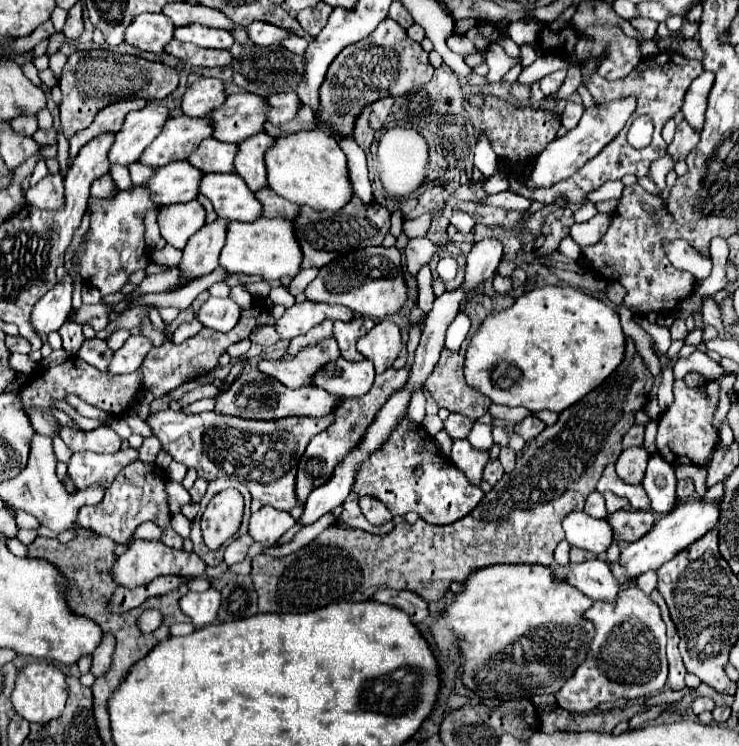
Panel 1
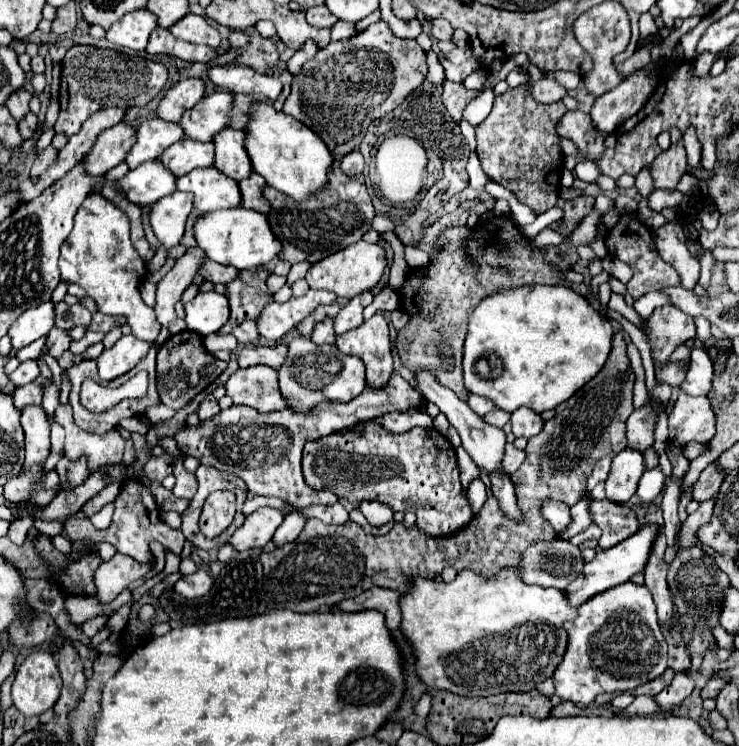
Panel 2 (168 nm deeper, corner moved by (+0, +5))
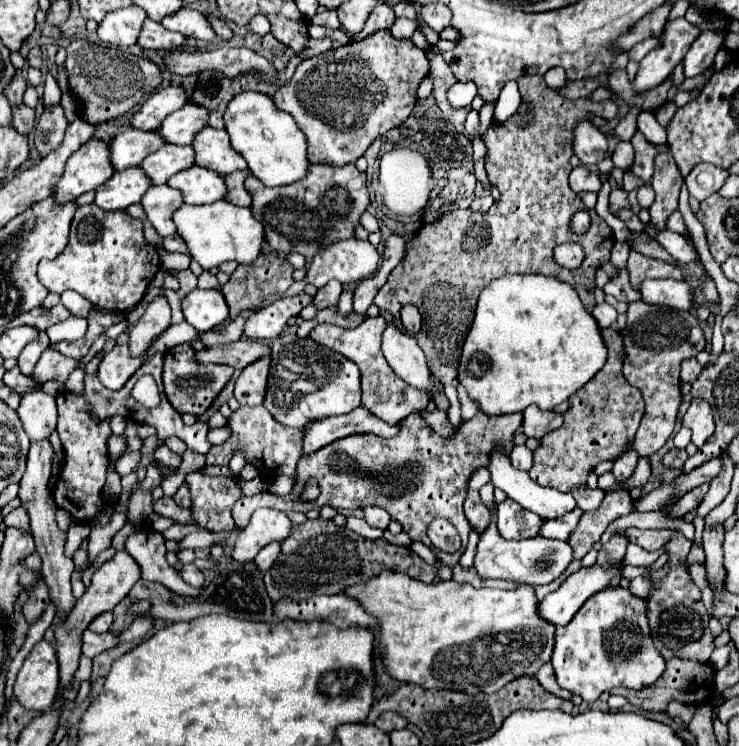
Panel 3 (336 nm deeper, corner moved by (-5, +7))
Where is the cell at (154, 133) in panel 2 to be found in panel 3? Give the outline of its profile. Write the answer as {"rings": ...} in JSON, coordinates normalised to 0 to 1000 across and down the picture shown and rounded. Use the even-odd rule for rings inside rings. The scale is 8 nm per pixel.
{"rings":[[[171,172],[149,193],[152,198],[152,223],[168,228],[176,223],[189,223],[198,209],[219,198],[225,190],[211,177]]]}

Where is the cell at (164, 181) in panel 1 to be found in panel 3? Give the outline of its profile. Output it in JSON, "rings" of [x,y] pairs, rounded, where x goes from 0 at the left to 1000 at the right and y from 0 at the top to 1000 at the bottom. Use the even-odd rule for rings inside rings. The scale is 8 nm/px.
{"rings":[[[168,225],[130,252],[127,271],[141,282],[171,282],[179,273],[189,273],[203,249],[208,247],[192,225]]]}

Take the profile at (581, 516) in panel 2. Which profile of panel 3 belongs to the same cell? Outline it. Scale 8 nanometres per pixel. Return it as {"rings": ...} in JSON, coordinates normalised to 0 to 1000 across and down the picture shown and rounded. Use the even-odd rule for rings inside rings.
{"rings":[[[777,681],[774,686],[769,686],[769,689],[763,689],[760,694],[755,694],[755,697],[742,697],[742,700],[736,700],[733,702],[733,710],[731,710],[731,716],[733,718],[742,718],[742,721],[755,721],[755,724],[769,724],[769,718],[779,710],[779,705],[782,705],[782,700],[785,700],[785,692],[788,692],[790,686],[785,684],[785,681]]]}

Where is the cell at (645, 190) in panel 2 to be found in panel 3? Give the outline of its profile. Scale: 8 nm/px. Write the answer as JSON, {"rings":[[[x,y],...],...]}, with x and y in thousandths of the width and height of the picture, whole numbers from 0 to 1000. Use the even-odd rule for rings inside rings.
{"rings":[[[866,249],[866,252],[863,252],[863,271],[866,271],[866,276],[869,276],[869,279],[880,279],[882,268],[885,268],[885,255],[882,255],[882,249]]]}

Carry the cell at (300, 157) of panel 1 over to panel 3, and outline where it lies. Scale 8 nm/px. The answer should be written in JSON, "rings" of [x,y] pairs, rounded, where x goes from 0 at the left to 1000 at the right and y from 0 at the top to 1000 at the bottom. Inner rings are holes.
{"rings":[[[327,123],[325,129],[317,129],[314,139],[309,139],[309,150],[303,153],[303,164],[314,198],[327,206],[341,233],[360,249],[398,247],[417,233],[419,214],[414,180],[390,150],[371,139],[365,129],[352,123]]]}

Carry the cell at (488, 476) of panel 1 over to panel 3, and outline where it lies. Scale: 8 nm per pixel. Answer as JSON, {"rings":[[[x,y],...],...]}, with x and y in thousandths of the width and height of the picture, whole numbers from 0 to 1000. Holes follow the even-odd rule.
{"rings":[[[693,668],[674,676],[674,713],[685,724],[709,724],[731,713],[733,694],[723,686],[706,681]]]}

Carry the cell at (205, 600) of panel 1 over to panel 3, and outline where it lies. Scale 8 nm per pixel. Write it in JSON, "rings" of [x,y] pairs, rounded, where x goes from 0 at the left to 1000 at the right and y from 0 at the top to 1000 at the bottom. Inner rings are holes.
{"rings":[[[241,756],[238,761],[244,761],[244,772],[252,783],[257,783],[260,788],[273,788],[276,786],[276,769],[273,764],[268,764],[263,756]]]}

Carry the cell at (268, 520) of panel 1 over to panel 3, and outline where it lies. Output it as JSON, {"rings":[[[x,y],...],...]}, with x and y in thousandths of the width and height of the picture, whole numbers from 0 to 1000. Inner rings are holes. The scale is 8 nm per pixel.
{"rings":[[[352,681],[341,689],[336,705],[322,716],[314,748],[317,751],[344,751],[352,735],[363,732],[368,724],[384,724],[392,713],[392,697],[379,684]]]}

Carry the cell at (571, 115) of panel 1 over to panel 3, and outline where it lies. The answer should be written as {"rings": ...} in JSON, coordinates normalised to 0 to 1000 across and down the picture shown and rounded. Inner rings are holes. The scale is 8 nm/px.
{"rings":[[[785,161],[774,174],[774,201],[788,220],[809,220],[823,209],[823,185],[796,161]]]}

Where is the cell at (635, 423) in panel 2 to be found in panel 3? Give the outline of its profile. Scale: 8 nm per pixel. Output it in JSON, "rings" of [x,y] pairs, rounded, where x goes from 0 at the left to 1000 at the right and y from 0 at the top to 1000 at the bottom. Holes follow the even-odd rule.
{"rings":[[[855,405],[850,413],[850,437],[844,450],[844,504],[861,517],[874,539],[874,552],[869,558],[866,574],[855,592],[855,603],[866,611],[880,611],[890,606],[907,587],[915,566],[917,547],[923,542],[920,525],[920,485],[942,477],[953,469],[953,445],[947,432],[936,418],[920,418],[904,410],[882,410],[874,405]]]}

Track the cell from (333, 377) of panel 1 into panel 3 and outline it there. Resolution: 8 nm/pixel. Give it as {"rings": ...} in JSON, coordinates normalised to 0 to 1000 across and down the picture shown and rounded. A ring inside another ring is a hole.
{"rings":[[[395,442],[368,458],[368,499],[363,507],[363,534],[357,544],[384,571],[411,571],[417,563],[460,558],[487,544],[487,496],[476,483],[452,472],[422,453],[403,453]],[[379,525],[395,528],[392,542],[379,544]]]}

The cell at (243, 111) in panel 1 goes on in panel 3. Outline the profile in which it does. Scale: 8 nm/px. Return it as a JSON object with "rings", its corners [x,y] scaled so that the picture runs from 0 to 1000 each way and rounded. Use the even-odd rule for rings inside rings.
{"rings":[[[254,137],[249,145],[227,153],[214,172],[217,182],[233,193],[260,193],[263,182],[281,169],[281,145],[265,137]]]}

